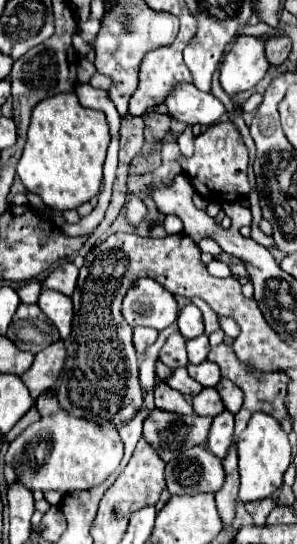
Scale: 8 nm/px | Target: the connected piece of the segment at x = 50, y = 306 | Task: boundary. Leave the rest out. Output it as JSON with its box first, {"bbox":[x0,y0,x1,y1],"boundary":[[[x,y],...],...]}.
{"bbox":[37,289,73,339],"boundary":[[[43,289],[37,305],[55,323],[55,327],[61,333],[61,339],[67,339],[71,333],[71,321],[73,321],[71,297],[65,297],[63,293],[57,293],[51,289]]]}

